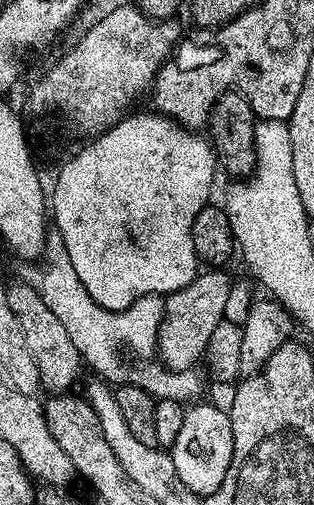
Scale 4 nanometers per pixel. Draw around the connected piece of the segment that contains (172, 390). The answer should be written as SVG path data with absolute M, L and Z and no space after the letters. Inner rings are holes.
M63 268L64 269L52 269L49 271L48 285L53 289L53 293L45 292L43 296L45 303L47 303L50 309L54 311L59 322L66 327L66 332L70 335L71 342L77 347L83 364L87 366L88 369L94 369L100 376L102 376L99 378L102 378L111 384L142 386L144 390L157 400L162 398L174 399L175 401L182 402L191 400L189 398L198 389L198 383L193 376L193 372L169 370L163 367L152 369L152 357L154 361L154 356L158 347L161 319L163 319L165 313L165 296L158 293L140 296L130 308L112 312L109 309L100 307L98 303L94 303L94 299L90 299L86 287L82 287L78 275L72 272L71 268ZM132 358L134 359L134 367L124 365L124 362L128 363Z

